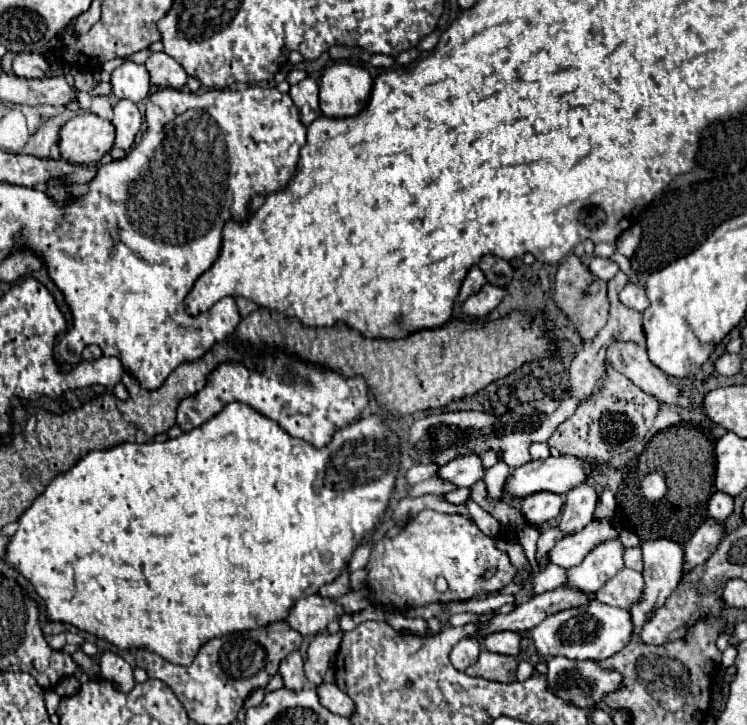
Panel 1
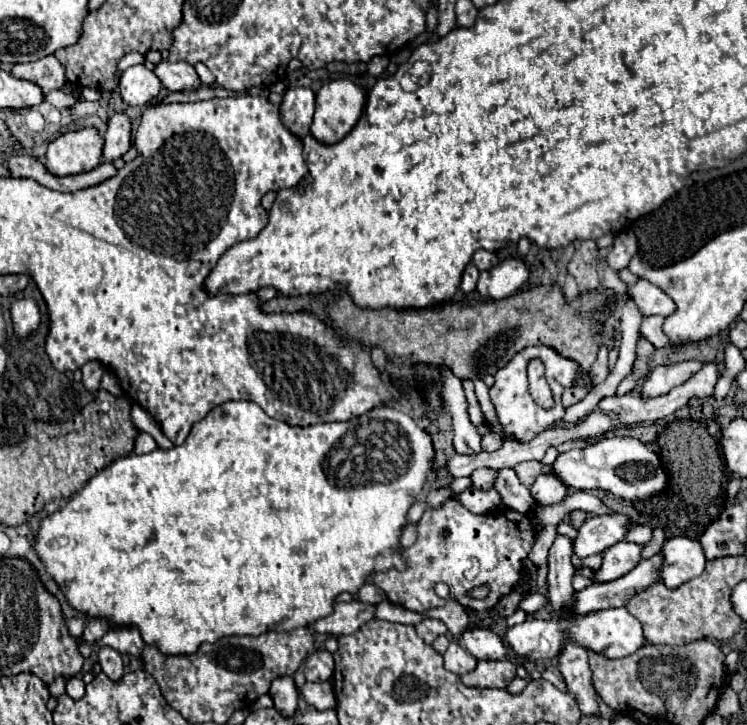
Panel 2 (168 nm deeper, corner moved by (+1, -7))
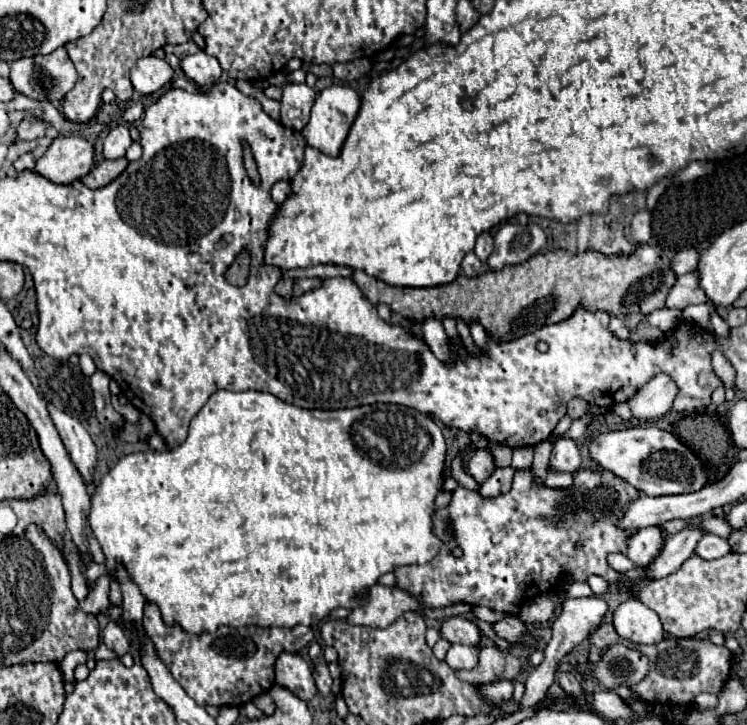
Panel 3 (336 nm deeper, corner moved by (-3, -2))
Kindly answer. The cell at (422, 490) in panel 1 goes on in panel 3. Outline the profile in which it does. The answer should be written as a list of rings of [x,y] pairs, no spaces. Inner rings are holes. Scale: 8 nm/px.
[[[477,449],[475,455],[467,463],[467,469],[469,469],[469,475],[477,483],[483,483],[495,471],[495,463],[493,463],[493,457],[489,455],[487,449]]]

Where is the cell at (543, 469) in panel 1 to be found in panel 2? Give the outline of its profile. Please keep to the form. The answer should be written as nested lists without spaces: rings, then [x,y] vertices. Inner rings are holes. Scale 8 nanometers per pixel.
[[[611,436],[601,438],[595,444],[589,444],[581,450],[569,450],[559,454],[553,464],[553,472],[575,490],[593,490],[601,488],[623,500],[647,500],[651,496],[667,492],[667,470],[655,450],[651,450],[645,442],[631,436]]]

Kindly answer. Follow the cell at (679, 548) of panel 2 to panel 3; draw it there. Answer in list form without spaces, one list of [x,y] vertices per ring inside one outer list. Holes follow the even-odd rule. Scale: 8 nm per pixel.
[[[705,533],[705,535],[699,539],[699,543],[697,543],[693,555],[701,557],[701,559],[705,559],[705,561],[711,561],[711,559],[719,559],[719,557],[727,555],[729,551],[731,551],[731,549],[727,547],[727,541],[725,541],[723,537]]]

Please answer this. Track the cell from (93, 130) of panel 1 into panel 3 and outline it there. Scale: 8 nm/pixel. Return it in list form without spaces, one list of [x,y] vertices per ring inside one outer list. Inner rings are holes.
[[[57,137],[37,161],[35,173],[53,183],[73,183],[95,165],[93,145],[85,137]]]

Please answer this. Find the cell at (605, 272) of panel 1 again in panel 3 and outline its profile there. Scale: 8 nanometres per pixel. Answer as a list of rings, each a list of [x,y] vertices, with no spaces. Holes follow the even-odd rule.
[[[639,211],[629,227],[629,237],[633,241],[633,245],[641,245],[641,243],[649,243],[651,241],[651,215],[645,211]]]

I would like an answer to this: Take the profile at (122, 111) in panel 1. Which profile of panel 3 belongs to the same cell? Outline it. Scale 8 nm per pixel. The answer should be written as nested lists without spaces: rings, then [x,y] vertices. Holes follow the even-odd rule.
[[[117,125],[113,127],[105,141],[103,141],[103,155],[105,159],[119,159],[125,155],[125,151],[131,147],[131,137],[129,137],[129,127],[127,125]]]

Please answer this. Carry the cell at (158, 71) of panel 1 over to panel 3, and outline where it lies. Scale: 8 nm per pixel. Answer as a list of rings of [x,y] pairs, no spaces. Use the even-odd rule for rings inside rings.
[[[205,51],[183,57],[179,65],[189,81],[193,81],[197,87],[205,87],[205,89],[215,85],[223,73],[219,67],[219,61],[211,55],[207,55]]]

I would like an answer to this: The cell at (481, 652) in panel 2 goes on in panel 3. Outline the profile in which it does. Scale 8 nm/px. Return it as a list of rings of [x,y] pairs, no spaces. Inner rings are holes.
[[[451,617],[451,619],[447,619],[441,625],[441,637],[447,639],[449,643],[461,643],[461,645],[479,647],[483,633],[469,619],[465,619],[465,617]]]

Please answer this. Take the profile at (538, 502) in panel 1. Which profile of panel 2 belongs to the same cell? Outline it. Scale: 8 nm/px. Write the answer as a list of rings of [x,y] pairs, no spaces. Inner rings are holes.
[[[545,466],[545,470],[539,474],[531,488],[531,496],[543,506],[553,506],[561,502],[567,496],[567,492],[567,486],[551,472],[551,466]]]

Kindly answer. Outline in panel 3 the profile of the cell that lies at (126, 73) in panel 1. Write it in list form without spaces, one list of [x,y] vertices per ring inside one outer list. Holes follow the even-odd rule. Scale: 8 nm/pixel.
[[[153,55],[139,59],[131,67],[131,83],[133,89],[141,95],[151,95],[159,91],[163,85],[167,85],[173,77],[173,69],[163,61]]]

